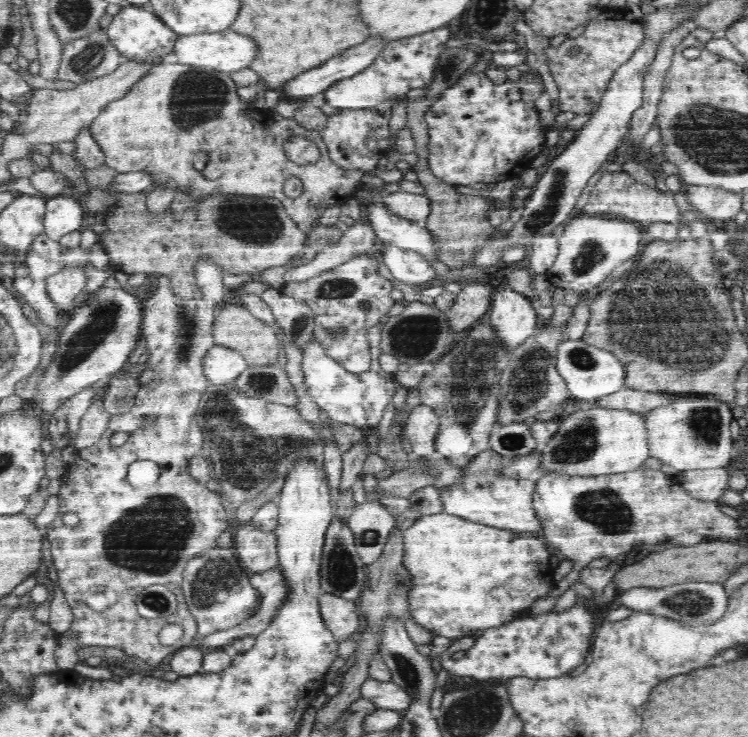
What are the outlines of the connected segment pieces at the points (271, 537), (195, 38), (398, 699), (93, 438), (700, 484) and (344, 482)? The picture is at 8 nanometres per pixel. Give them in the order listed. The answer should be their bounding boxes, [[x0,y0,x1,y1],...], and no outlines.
[[234,521,278,573],[172,29,258,73],[361,678,412,712],[74,392,111,450],[676,467,730,502],[339,426,372,492]]

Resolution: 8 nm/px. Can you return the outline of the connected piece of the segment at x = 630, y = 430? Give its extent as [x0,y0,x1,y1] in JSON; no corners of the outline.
[533,407,650,480]

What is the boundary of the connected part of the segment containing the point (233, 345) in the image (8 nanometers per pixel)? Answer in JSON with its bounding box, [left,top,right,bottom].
[213,298,280,365]

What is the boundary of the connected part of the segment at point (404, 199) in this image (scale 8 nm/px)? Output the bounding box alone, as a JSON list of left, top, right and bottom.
[381,190,430,223]

